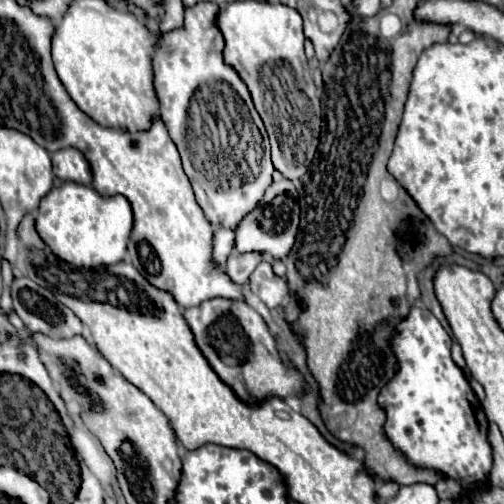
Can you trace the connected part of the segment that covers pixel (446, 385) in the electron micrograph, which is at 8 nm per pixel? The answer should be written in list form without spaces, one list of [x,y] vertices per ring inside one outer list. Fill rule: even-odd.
[[[411,306],[409,314],[395,324],[395,336],[389,340],[389,350],[397,358],[397,372],[381,388],[377,404],[383,408],[387,416],[383,430],[393,448],[399,450],[409,464],[417,468],[429,468],[445,478],[457,480],[467,490],[465,498],[471,498],[471,490],[475,486],[477,488],[487,486],[489,472],[493,466],[493,448],[487,440],[489,422],[485,418],[485,412],[473,388],[469,386],[463,370],[453,362],[451,344],[453,344],[451,336],[443,330],[441,322],[429,310]]]

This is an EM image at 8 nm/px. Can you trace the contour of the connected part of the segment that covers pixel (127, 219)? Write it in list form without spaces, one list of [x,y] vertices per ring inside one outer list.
[[[65,182],[41,198],[37,208],[35,230],[51,252],[77,268],[95,268],[101,264],[117,264],[127,252],[127,240],[133,226],[131,204],[123,196],[103,198],[93,188],[77,182]]]

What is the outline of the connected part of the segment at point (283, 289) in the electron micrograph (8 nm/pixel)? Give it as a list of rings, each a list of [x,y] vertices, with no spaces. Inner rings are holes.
[[[261,262],[255,272],[251,274],[251,282],[249,282],[251,290],[255,296],[259,296],[265,306],[269,310],[273,308],[279,308],[287,296],[287,284],[283,278],[277,278],[271,270],[271,264],[269,262]]]

